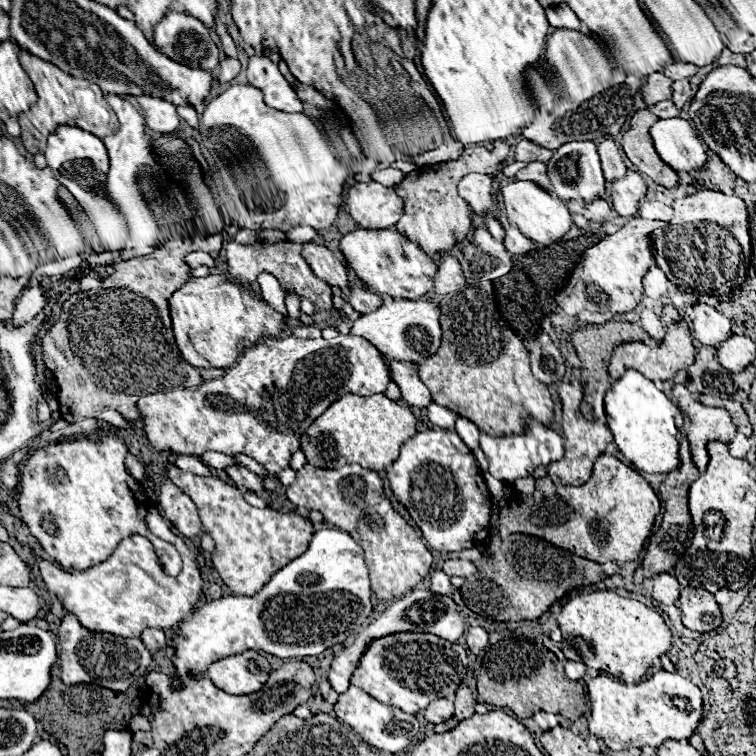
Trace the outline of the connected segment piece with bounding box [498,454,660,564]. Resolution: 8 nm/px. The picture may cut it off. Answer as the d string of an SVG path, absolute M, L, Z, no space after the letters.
M602 454L594 462L590 480L582 486L556 486L546 476L536 480L534 494L512 498L500 514L498 534L500 538L514 532L532 534L598 564L610 560L624 564L638 558L658 512L660 500L650 484L616 456Z

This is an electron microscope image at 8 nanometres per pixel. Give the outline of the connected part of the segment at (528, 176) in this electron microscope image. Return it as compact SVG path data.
M530 162L530 164L526 164L516 174L516 180L530 180L530 182L538 184L540 188L552 192L552 184L550 184L550 178L546 174L546 164L542 164L542 162Z

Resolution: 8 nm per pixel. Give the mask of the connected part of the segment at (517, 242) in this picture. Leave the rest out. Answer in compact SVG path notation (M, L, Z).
M504 212L498 216L498 220L500 220L500 224L502 224L504 230L506 230L504 246L506 246L506 250L508 250L510 254L526 254L526 252L532 250L532 240L528 240L526 236L522 236L522 232L508 222L508 218L506 218Z

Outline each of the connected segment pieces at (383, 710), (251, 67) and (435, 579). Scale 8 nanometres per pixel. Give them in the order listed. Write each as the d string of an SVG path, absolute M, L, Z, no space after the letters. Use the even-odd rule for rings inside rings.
M350 686L344 694L338 696L338 702L334 704L334 712L342 722L350 724L352 730L358 732L368 744L376 746L380 752L386 752L386 754L402 752L404 748L410 746L412 738L418 734L418 720L414 714L406 714L398 708L380 704L356 686Z
M252 56L248 64L248 82L260 88L264 102L282 112L302 112L302 100L296 96L294 88L280 74L278 66L266 56Z
M436 570L434 574L432 574L432 592L436 592L436 594L450 594L450 590L452 590L452 584L450 584L450 576L444 572L444 570Z

